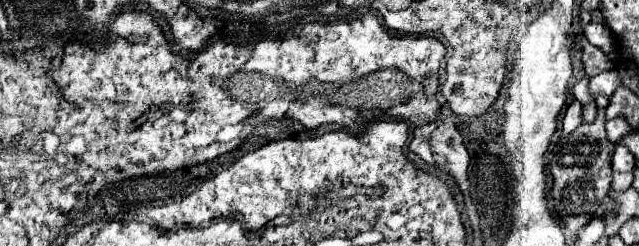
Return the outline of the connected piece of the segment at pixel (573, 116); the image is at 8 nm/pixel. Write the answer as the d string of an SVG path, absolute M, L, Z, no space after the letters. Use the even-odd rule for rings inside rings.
M574 99L568 107L566 107L566 111L564 111L564 117L562 117L562 135L568 135L568 133L572 133L580 123L582 123L582 107L580 107L580 103Z

